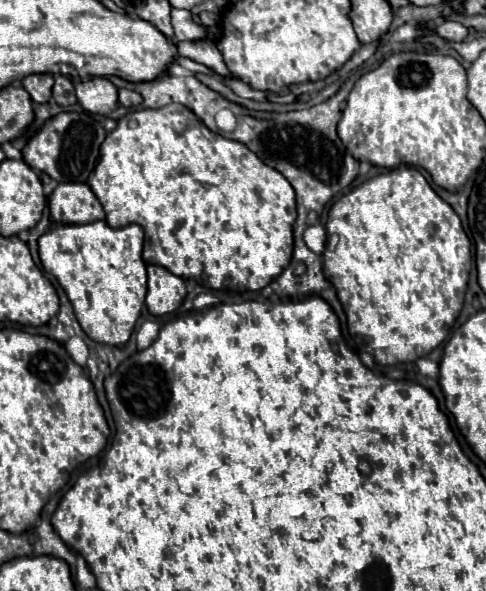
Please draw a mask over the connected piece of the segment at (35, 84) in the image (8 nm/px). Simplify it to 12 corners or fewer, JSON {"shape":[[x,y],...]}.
{"shape":[[30,74],[22,80],[26,92],[38,104],[52,98],[54,78]]}

